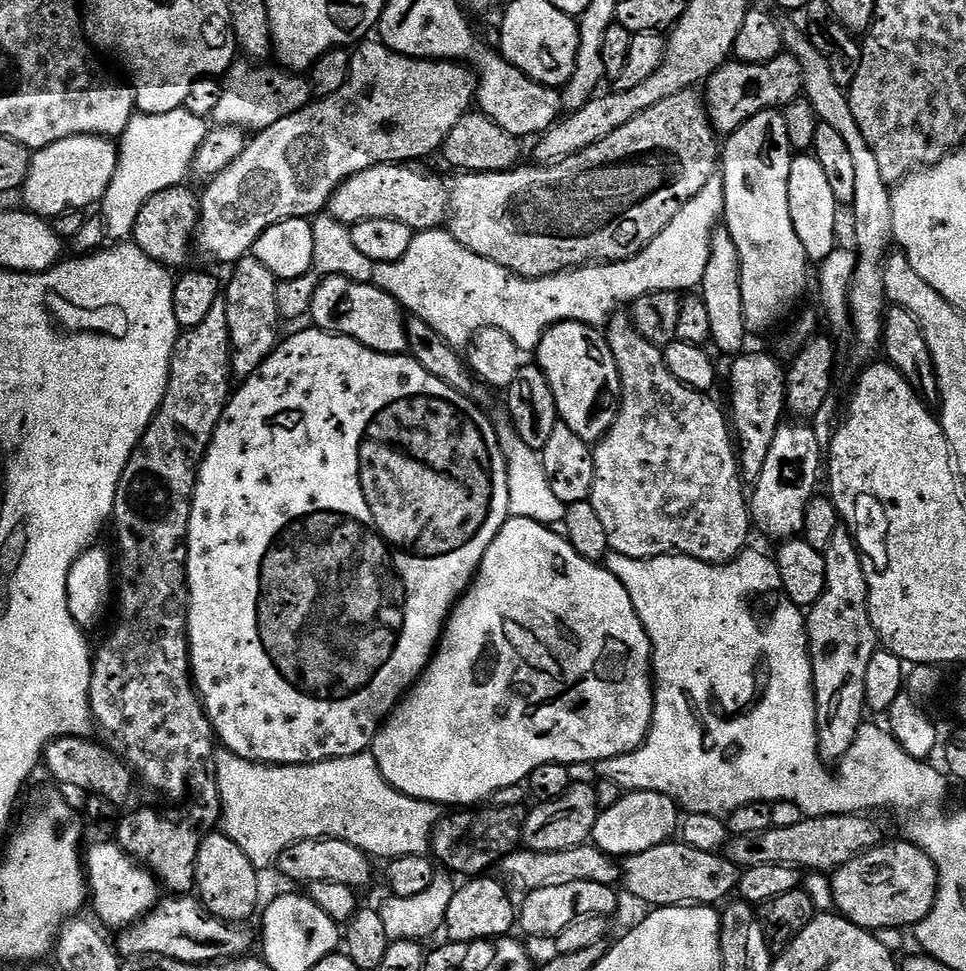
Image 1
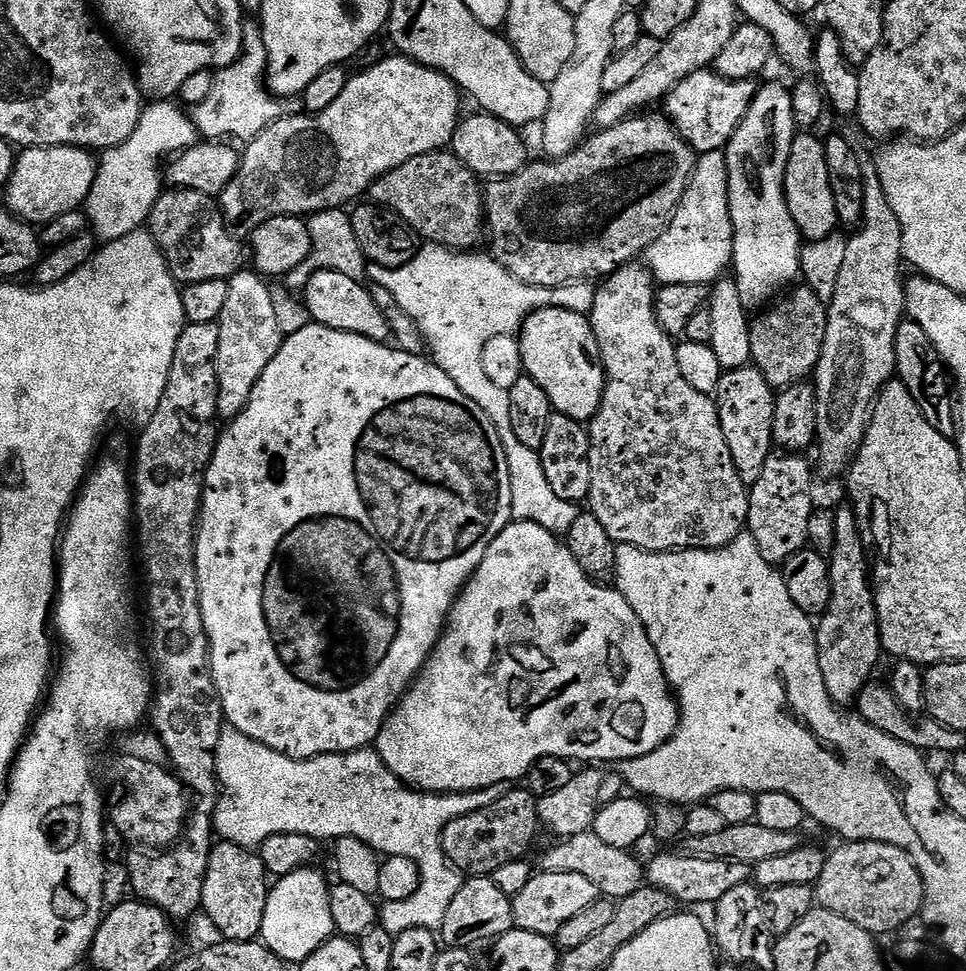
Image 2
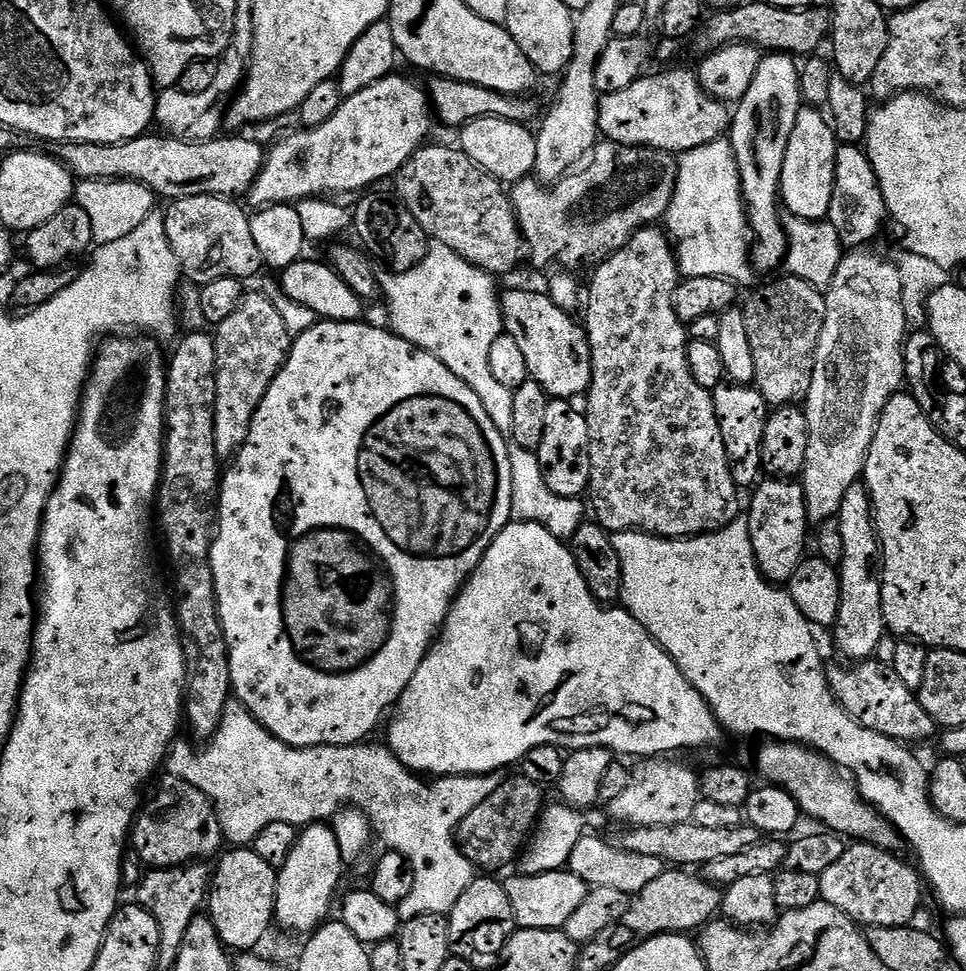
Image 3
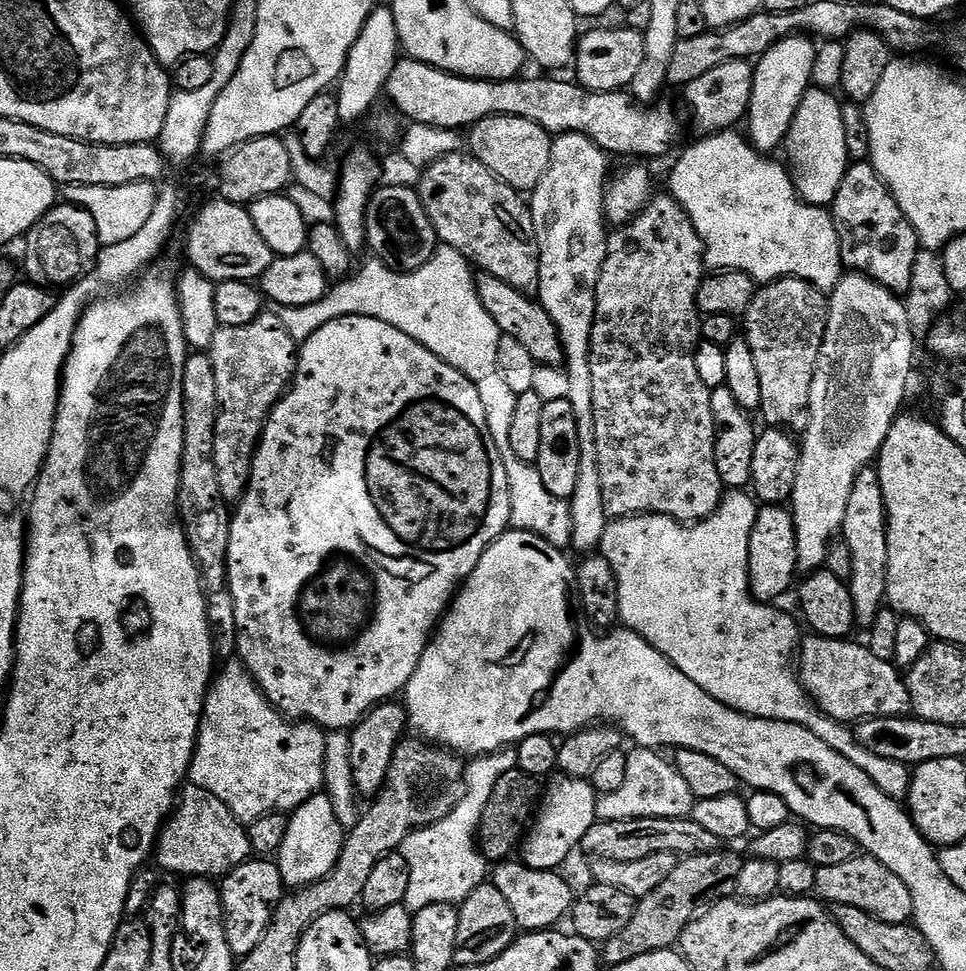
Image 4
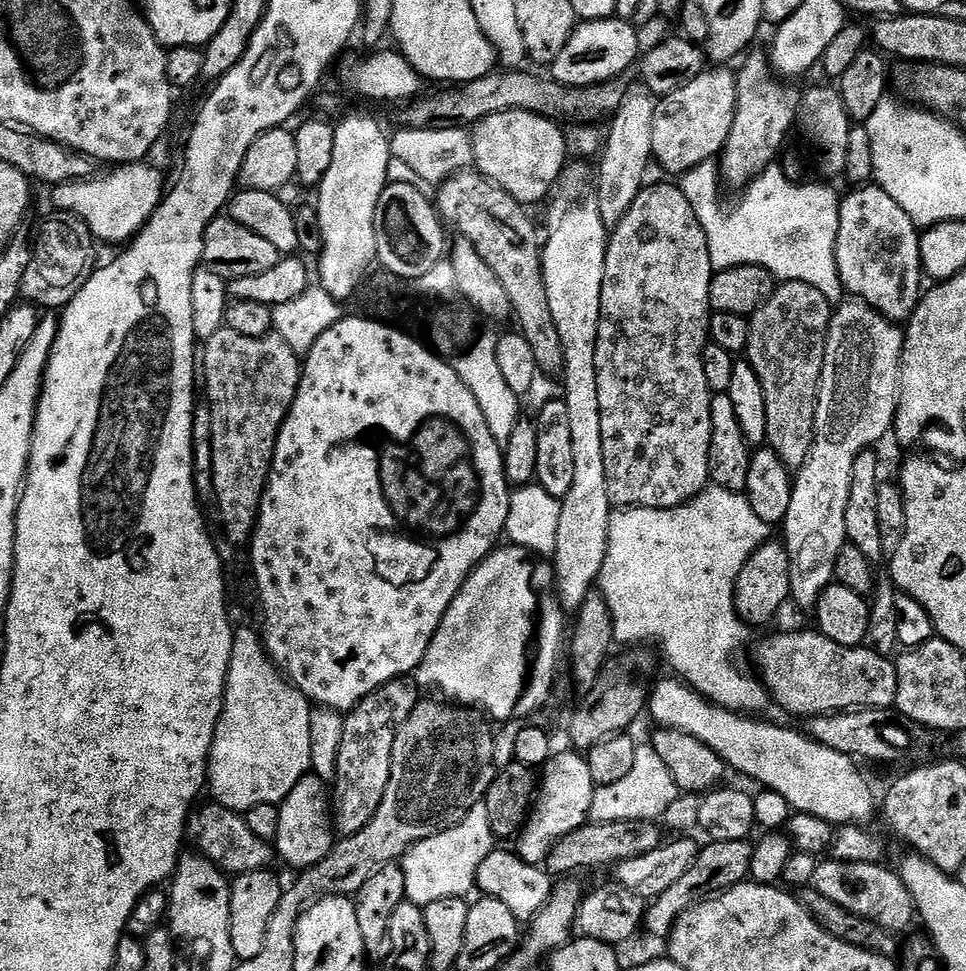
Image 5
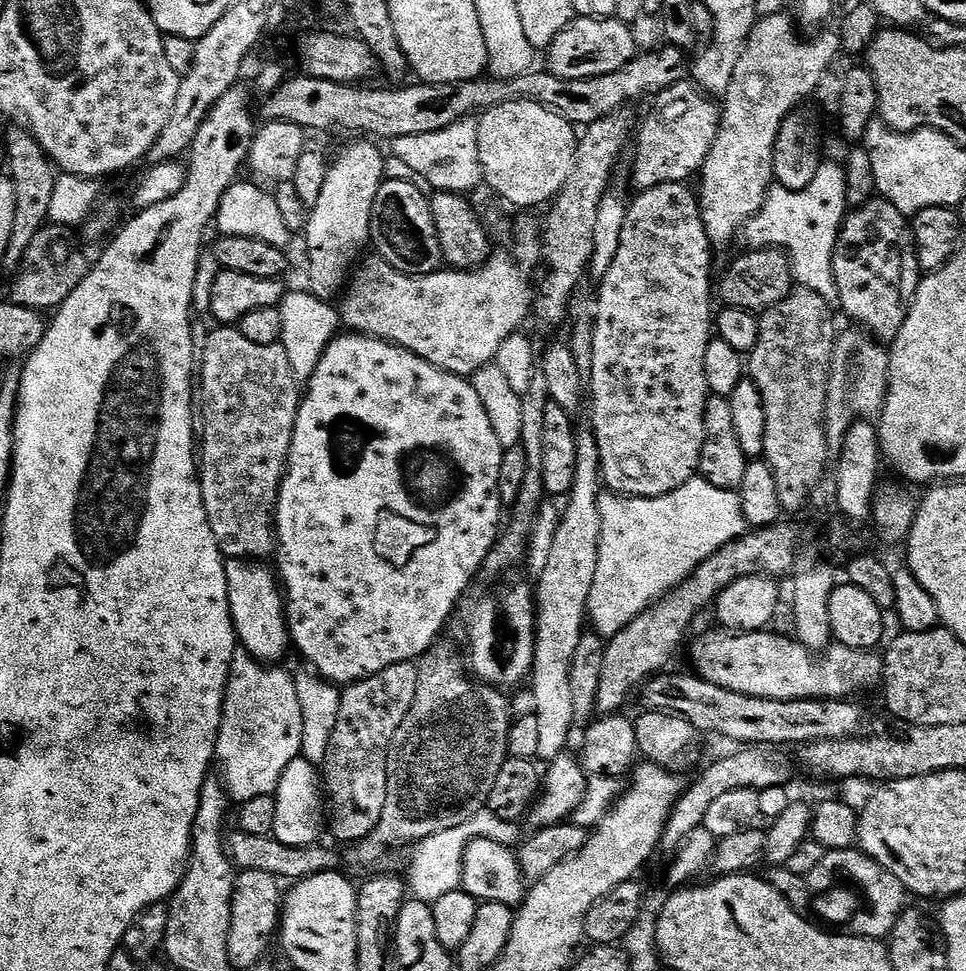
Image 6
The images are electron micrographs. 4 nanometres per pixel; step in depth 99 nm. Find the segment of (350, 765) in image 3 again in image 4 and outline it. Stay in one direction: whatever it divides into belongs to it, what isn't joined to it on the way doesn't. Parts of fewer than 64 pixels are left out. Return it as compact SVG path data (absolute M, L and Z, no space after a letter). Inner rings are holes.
M233 658L225 666L224 673L221 676L219 673L213 679L204 703L200 737L196 740L196 753L190 769L191 783L222 798L222 802L226 802L226 806L230 806L230 810L246 826L266 814L290 814L324 787L325 735L325 729L319 724L290 722L289 717L264 697L263 690L256 685L256 680L248 673L243 661ZM492 754L481 759L476 768L476 777L471 777L465 787L464 796L454 806L446 818L434 822L425 828L409 832L399 851L406 858L406 866L410 866L410 893L404 905L412 913L422 910L422 906L434 906L434 902L446 902L459 905L478 885L486 880L486 861L478 847L478 833L482 822L482 810L486 810L486 802L490 802L490 794L498 782L498 778L509 767L510 760L504 754Z

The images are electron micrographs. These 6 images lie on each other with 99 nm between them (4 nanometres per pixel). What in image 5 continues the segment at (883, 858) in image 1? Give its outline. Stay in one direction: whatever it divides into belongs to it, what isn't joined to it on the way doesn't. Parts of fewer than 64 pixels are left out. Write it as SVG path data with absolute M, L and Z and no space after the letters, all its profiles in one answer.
M824 858L817 863L814 870L814 878L811 887L818 890L818 894L830 898L830 902L838 902L838 906L846 906L854 914L858 914L867 920L873 920L878 926L882 926L886 931L893 934L907 933L908 927L912 924L912 919L917 919L918 913L916 905L912 903L910 890L902 882L902 878L892 869L883 868L883 863L867 864L866 862L842 862L831 858Z

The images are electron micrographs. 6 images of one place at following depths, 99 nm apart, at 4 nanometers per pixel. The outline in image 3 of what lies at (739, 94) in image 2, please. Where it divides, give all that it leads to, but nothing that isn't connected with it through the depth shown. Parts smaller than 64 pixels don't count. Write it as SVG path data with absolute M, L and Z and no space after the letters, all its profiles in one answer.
M688 68L645 74L626 90L601 95L599 101L600 136L621 148L653 148L679 154L725 139L732 127L733 109L713 100L701 86L699 75Z

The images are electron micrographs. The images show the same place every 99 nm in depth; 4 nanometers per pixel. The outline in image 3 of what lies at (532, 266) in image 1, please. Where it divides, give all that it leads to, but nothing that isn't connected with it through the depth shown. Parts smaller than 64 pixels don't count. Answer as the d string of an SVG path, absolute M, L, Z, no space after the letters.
M608 146L601 160L591 160L551 187L535 178L519 180L511 185L512 208L534 267L548 268L551 264L561 264L564 267L561 269L576 270L572 268L580 268L583 264L595 266L622 250L622 246L626 246L636 232L659 225L667 217L678 178L678 160L673 153L653 148Z

